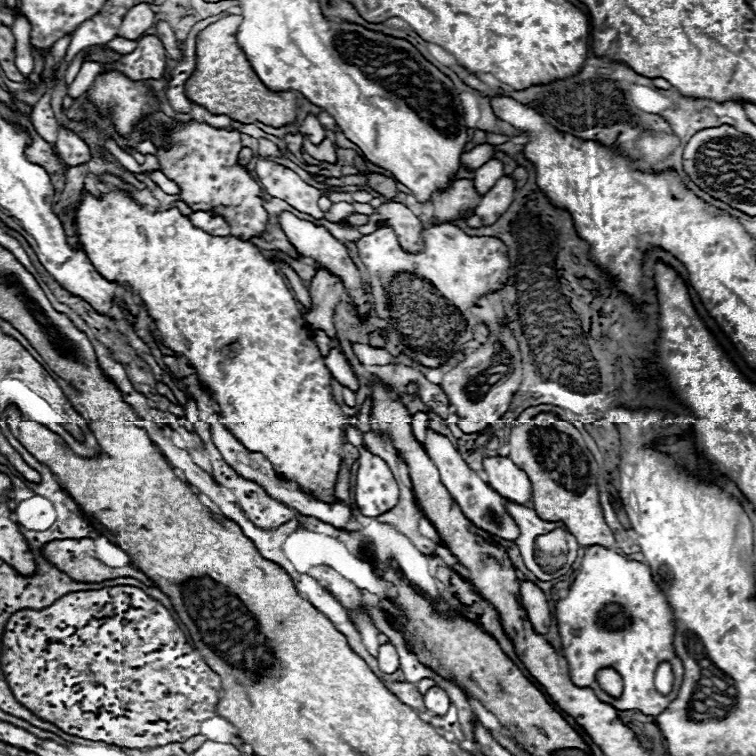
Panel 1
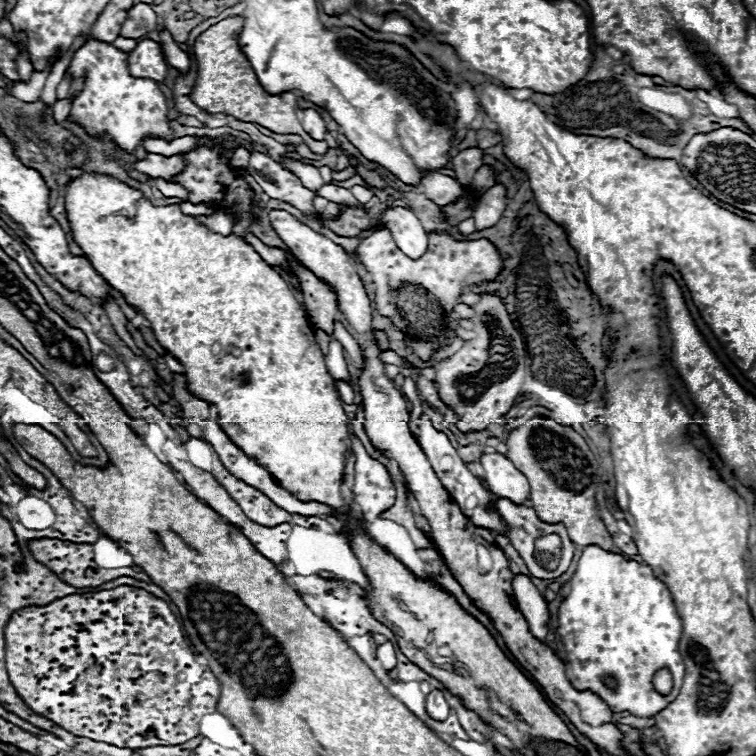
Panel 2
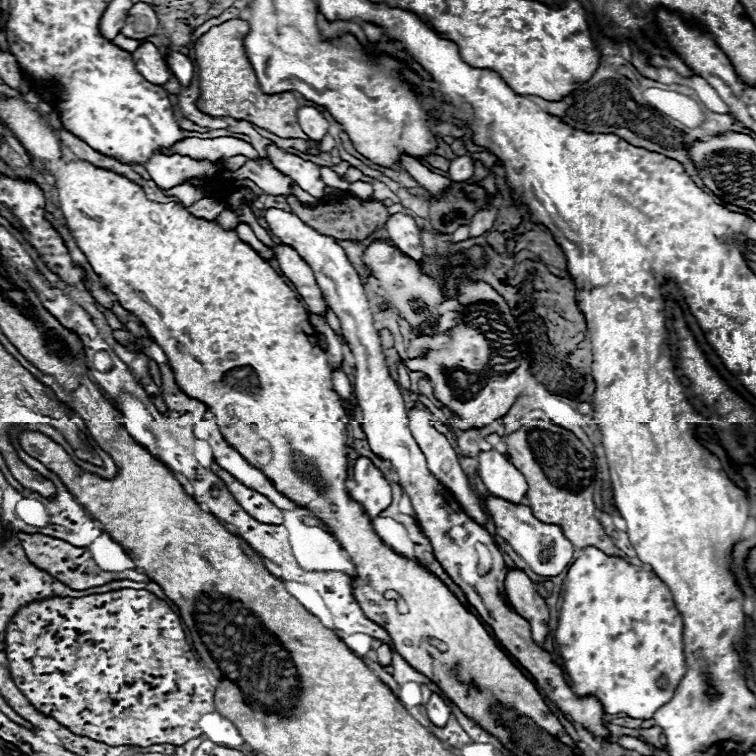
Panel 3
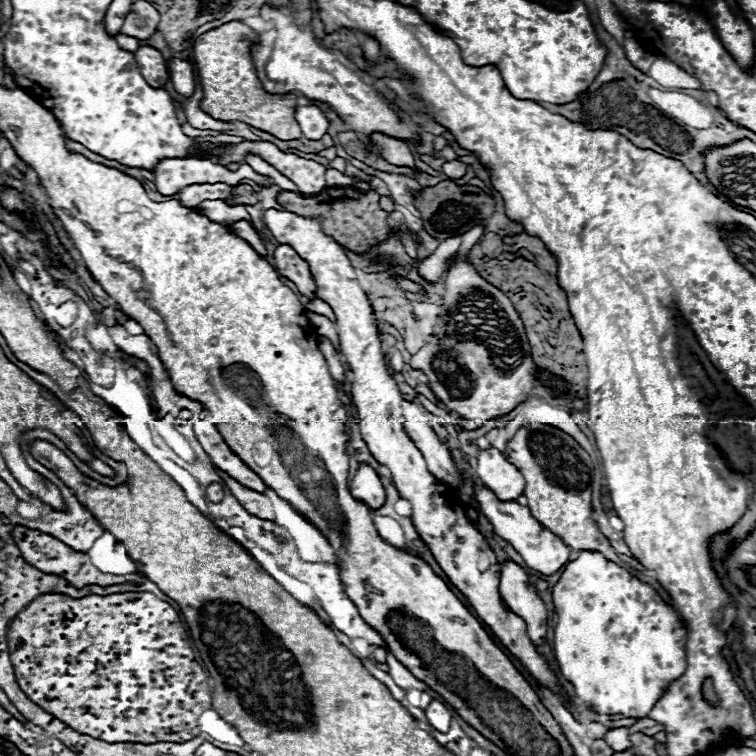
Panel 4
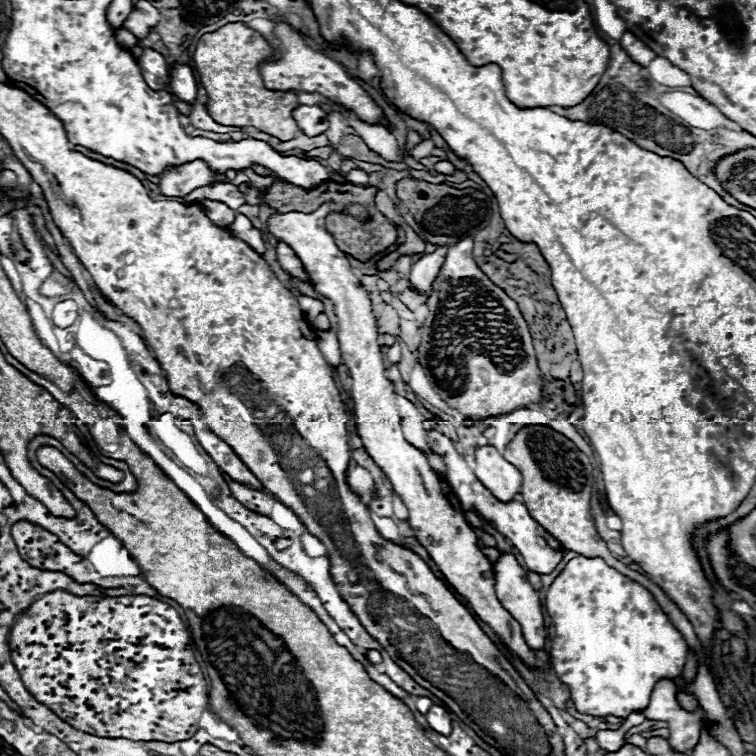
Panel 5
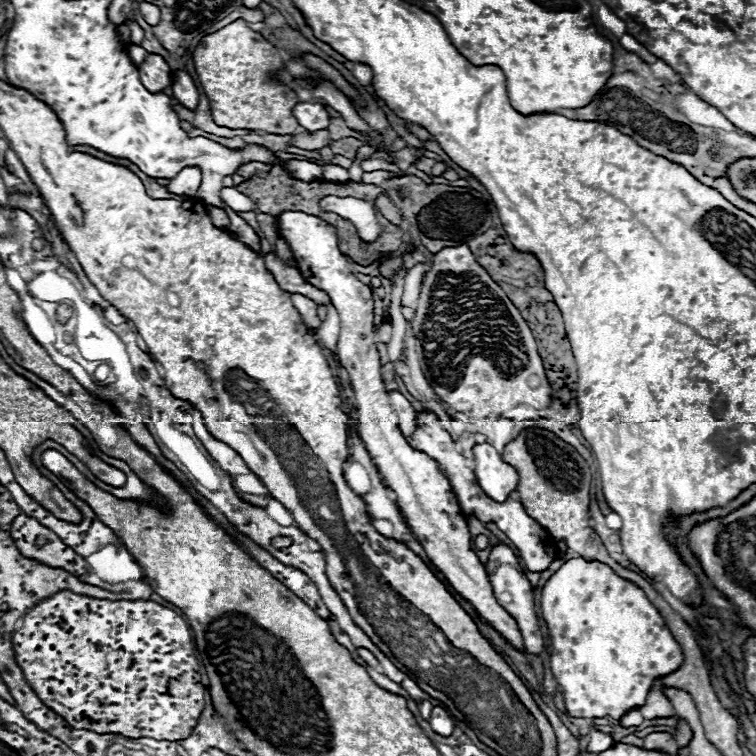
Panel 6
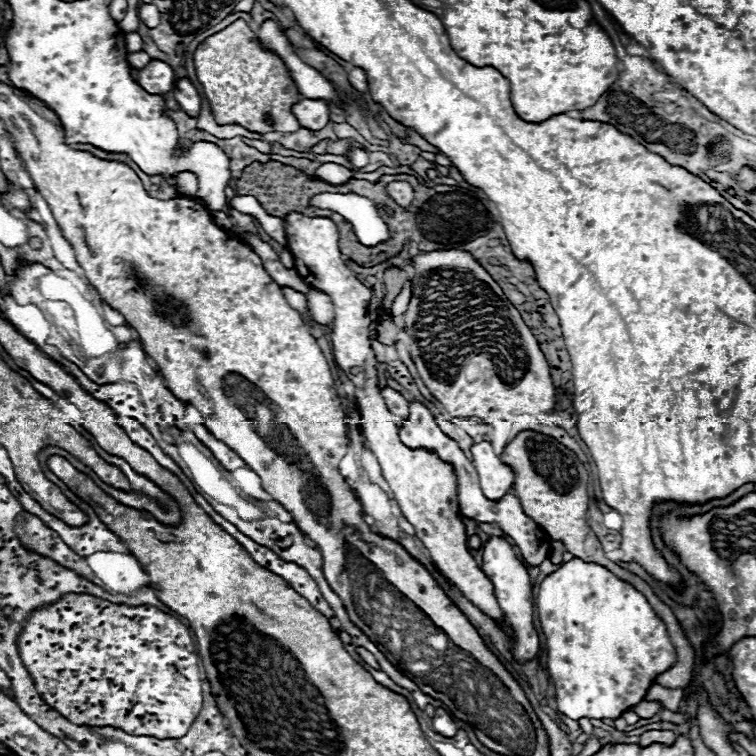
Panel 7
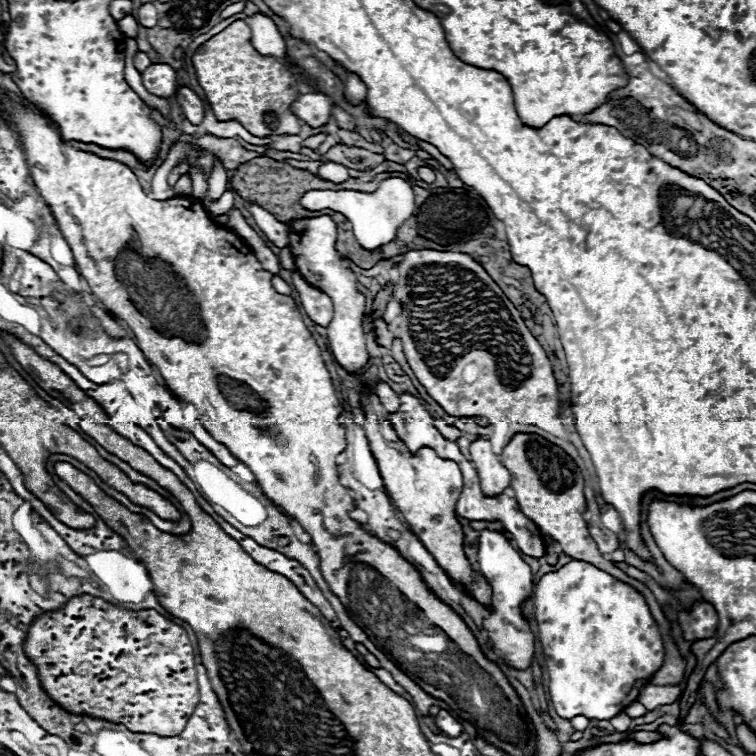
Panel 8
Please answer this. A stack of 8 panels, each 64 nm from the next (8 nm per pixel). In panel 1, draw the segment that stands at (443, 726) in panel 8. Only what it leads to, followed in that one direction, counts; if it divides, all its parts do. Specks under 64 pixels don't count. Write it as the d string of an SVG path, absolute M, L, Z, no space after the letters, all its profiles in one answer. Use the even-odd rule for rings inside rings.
M432 686L426 694L424 694L424 704L430 712L438 714L438 716L444 716L448 712L448 706L450 706L450 698L448 694L438 688L438 686Z

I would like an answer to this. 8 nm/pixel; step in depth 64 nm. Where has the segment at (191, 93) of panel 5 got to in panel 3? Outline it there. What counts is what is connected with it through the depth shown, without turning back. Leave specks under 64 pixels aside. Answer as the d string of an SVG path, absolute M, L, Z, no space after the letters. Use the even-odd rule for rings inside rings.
M170 50L166 54L166 62L168 62L168 68L174 72L174 76L180 80L180 86L188 86L188 82L192 80L192 72L194 72L192 60L176 50Z

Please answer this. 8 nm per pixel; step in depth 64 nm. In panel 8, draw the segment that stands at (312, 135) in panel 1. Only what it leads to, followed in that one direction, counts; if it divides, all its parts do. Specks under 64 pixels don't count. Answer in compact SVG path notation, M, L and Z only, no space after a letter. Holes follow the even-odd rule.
M306 92L306 94L300 94L296 102L292 102L290 110L302 120L302 124L320 128L330 120L332 98L320 92Z

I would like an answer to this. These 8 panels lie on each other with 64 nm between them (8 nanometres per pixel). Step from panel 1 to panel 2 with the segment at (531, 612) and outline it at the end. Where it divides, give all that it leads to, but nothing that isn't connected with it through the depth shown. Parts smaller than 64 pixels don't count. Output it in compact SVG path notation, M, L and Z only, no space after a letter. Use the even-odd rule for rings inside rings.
M524 574L514 576L512 588L514 588L514 602L516 602L518 610L524 614L524 618L528 620L530 632L538 640L544 640L548 634L548 622L550 622L546 598L538 592L538 588L532 584L532 580Z

